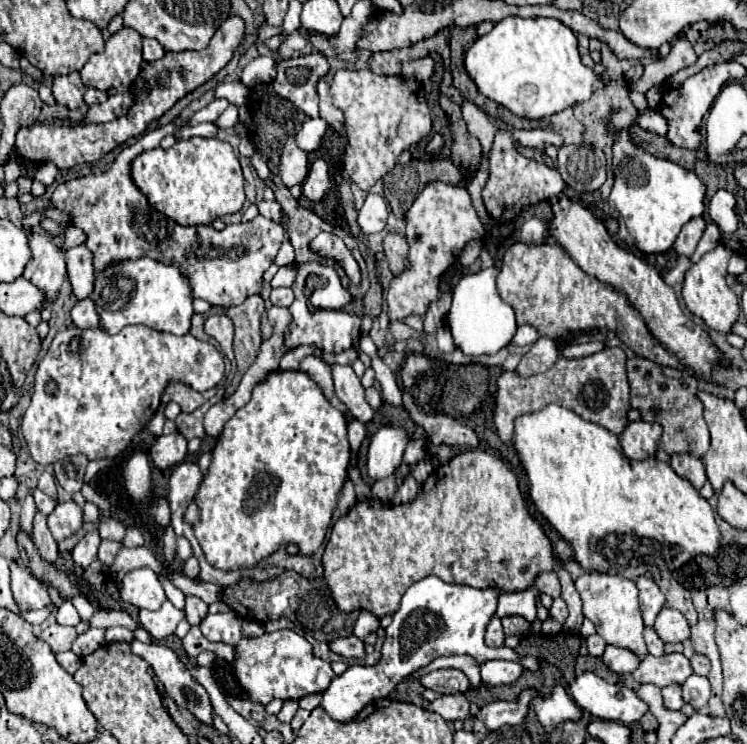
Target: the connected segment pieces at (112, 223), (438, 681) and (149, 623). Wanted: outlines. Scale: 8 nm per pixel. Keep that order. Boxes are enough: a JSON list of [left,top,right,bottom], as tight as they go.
[[50,99,286,307],[420,669,468,693],[140,601,184,639]]

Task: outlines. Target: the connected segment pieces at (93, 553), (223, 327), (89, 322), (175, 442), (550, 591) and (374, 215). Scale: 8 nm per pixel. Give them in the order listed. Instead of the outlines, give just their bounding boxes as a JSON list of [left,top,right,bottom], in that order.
[[72,531,102,569],[204,315,234,357],[72,297,100,329],[150,431,186,471],[534,573,560,599],[358,193,388,235]]

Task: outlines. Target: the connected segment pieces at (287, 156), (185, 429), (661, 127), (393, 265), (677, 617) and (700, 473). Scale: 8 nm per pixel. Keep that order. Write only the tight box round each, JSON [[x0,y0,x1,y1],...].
[[280,136,309,187],[176,399,216,441],[636,109,668,135],[384,233,408,273],[654,607,690,643],[670,453,706,489]]

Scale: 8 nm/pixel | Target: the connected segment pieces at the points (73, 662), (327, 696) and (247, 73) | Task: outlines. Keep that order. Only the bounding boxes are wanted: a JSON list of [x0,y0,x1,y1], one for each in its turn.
[[56,651,82,675],[322,575,542,721],[240,57,276,87]]

